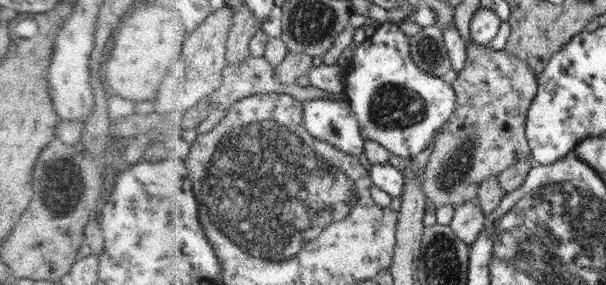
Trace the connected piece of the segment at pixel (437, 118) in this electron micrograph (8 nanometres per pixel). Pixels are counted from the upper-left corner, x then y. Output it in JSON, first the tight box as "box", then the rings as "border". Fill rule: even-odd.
{"box":[347,22,458,162],"border":[[[399,22],[381,24],[377,32],[369,38],[361,38],[354,47],[353,60],[347,66],[347,99],[359,116],[363,136],[381,142],[393,154],[410,162],[419,156],[437,136],[435,132],[444,126],[454,114],[458,95],[449,78],[438,78],[419,69],[414,60],[414,41],[403,32]]]}

